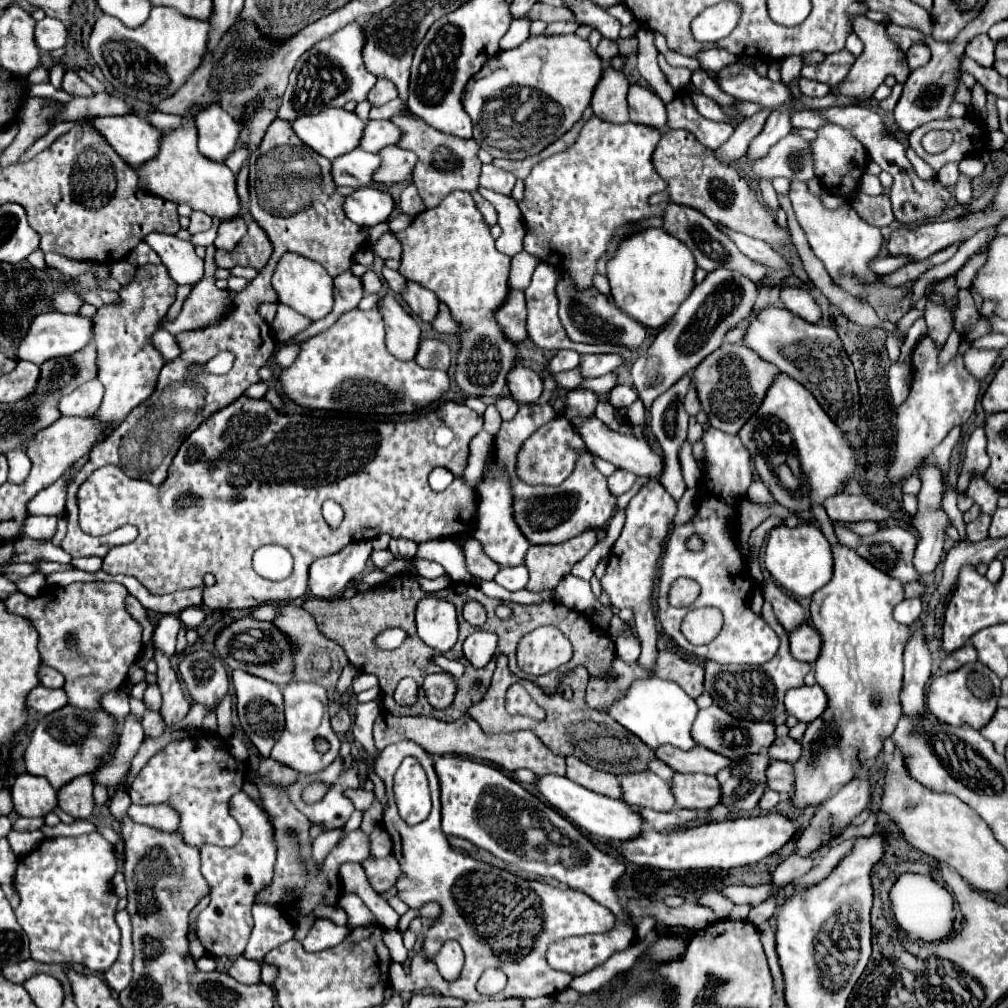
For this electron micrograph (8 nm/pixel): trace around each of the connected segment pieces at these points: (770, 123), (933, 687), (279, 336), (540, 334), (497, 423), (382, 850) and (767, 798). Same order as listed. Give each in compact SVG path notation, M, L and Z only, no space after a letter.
M779 107L775 109L767 121L765 121L765 127L761 131L761 135L757 135L757 139L753 139L753 143L749 145L747 149L747 159L753 163L761 157L765 157L769 153L769 149L783 137L789 135L791 131L791 123L789 123L789 115L793 111L789 111L787 107Z
M967 663L957 671L949 671L945 675L937 675L931 679L927 689L927 709L937 715L943 723L961 725L969 723L973 729L981 729L993 717L997 709L997 695L999 695L1001 679L993 675L981 663Z
M279 305L275 321L271 323L271 331L279 343L285 343L285 341L293 339L297 333L305 331L309 325L311 325L311 319L297 315L297 311L293 311L291 307Z
M540 262L535 269L531 283L527 289L525 289L525 299L527 299L527 331L529 331L529 339L541 347L541 349L573 349L573 351L579 351L581 355L585 353L619 353L623 355L629 363L629 357L631 357L631 351L628 347L622 345L613 344L585 344L575 343L567 337L561 321L559 321L558 309L559 301L557 295L555 295L555 283L557 283L557 275L559 271L549 265L549 263Z
M487 407L483 419L485 419L485 431L491 433L491 435L495 435L497 429L501 427L501 417L499 417L497 409L495 409L495 407Z
M377 827L370 835L373 857L385 857L385 855L392 853L392 842L384 828Z
M767 789L767 791L763 793L761 801L759 801L759 807L761 807L763 811L769 811L769 809L773 809L779 801L781 801L781 795L775 793L775 791L769 791L769 789Z

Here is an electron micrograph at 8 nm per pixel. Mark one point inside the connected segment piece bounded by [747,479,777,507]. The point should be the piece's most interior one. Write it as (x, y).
(758, 493)

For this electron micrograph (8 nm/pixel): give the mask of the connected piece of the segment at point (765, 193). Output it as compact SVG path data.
M761 181L761 199L763 199L763 203L769 207L771 213L777 213L777 211L781 209L779 197L777 197L773 185L769 185L769 183L765 183L765 181Z

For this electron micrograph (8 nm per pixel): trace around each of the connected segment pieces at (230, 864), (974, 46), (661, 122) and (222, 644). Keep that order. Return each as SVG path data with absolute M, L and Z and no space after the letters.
M243 791L231 797L229 813L243 831L241 841L231 849L223 849L209 843L201 845L201 873L209 885L211 901L207 909L199 913L195 925L197 925L197 939L205 947L205 953L213 957L237 957L245 953L253 929L251 907L255 905L257 895L265 887L269 887L273 879L273 865L277 853L273 839L273 825L269 823L269 817Z
M975 35L965 45L965 55L975 59L983 67L993 67L993 49L995 49L995 43L987 35Z
M631 83L627 103L633 123L645 123L657 129L665 129L665 103L657 93L651 93L651 89L639 83Z
M249 617L233 619L217 637L215 637L215 653L225 661L229 669L243 669L255 677L267 679L279 687L285 687L291 679L293 669L293 649L285 635L273 627L269 621L255 621Z

